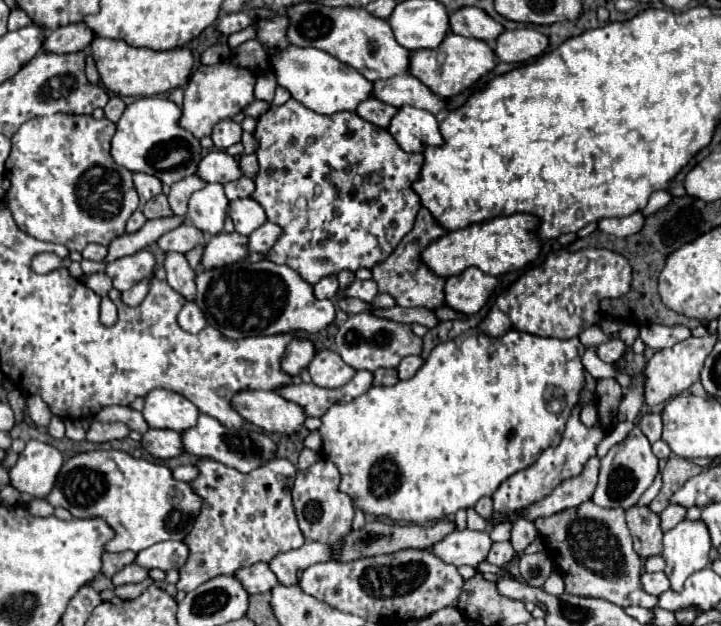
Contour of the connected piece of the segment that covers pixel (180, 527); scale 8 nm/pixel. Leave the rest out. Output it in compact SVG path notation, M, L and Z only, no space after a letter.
M93 450L75 454L61 466L57 482L53 490L45 496L45 500L55 508L61 506L69 510L75 518L105 520L115 532L115 538L105 544L105 552L139 552L163 540L183 540L201 508L201 498L189 488L187 482L175 480L167 466L153 464L143 458L133 458L121 450Z

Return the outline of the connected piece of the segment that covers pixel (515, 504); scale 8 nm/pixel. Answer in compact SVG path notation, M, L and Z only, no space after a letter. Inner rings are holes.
M575 406L571 418L567 420L567 428L563 432L563 438L561 438L561 442L555 448L545 448L535 464L531 464L529 468L513 474L511 478L507 478L497 488L497 492L493 494L493 510L495 512L515 512L515 510L521 510L521 508L525 508L525 506L545 498L563 480L581 474L585 462L595 454L595 448L601 442L601 438L605 436L605 432L603 432L603 428L599 428L599 424L593 426L593 428L583 426L581 420L579 420L579 410L581 410L581 406Z

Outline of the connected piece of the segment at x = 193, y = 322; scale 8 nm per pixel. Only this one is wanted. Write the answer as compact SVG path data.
M185 302L185 306L181 308L179 316L177 316L179 326L189 332L189 334L197 334L199 330L203 330L207 326L203 312L197 308L195 302Z

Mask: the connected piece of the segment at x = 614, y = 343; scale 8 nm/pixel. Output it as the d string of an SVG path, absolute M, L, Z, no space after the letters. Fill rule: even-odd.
M611 338L609 342L605 342L605 344L601 344L601 346L597 348L599 358L601 358L603 362L609 362L609 364L617 362L625 352L627 352L627 346L625 346L625 342L619 340L619 338Z

